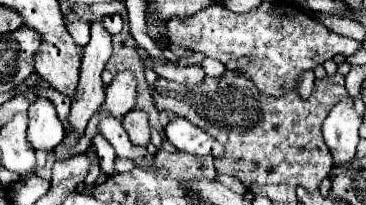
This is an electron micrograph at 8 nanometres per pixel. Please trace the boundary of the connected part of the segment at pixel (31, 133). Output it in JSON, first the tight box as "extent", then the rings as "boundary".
{"extent":[27,97,65,151],"boundary":[[[37,97],[29,105],[29,129],[27,139],[33,143],[35,149],[47,149],[51,151],[55,145],[59,145],[65,137],[63,125],[57,117],[53,101],[45,97]]]}

